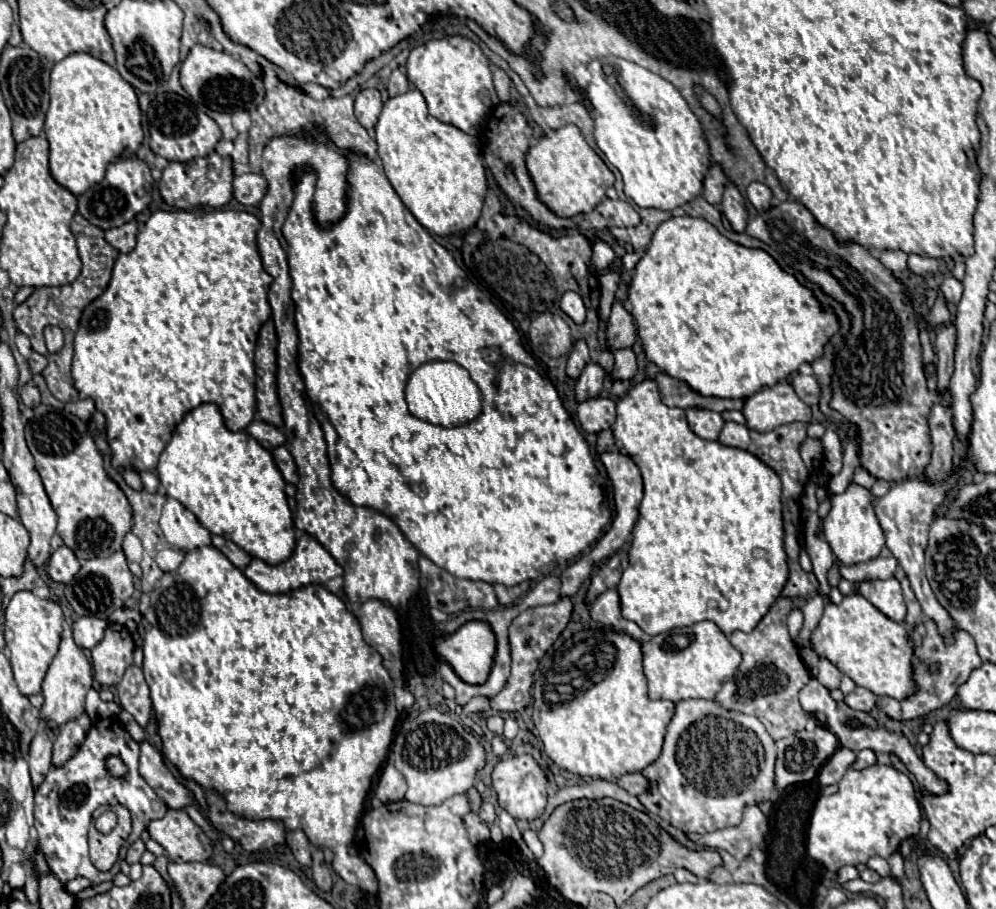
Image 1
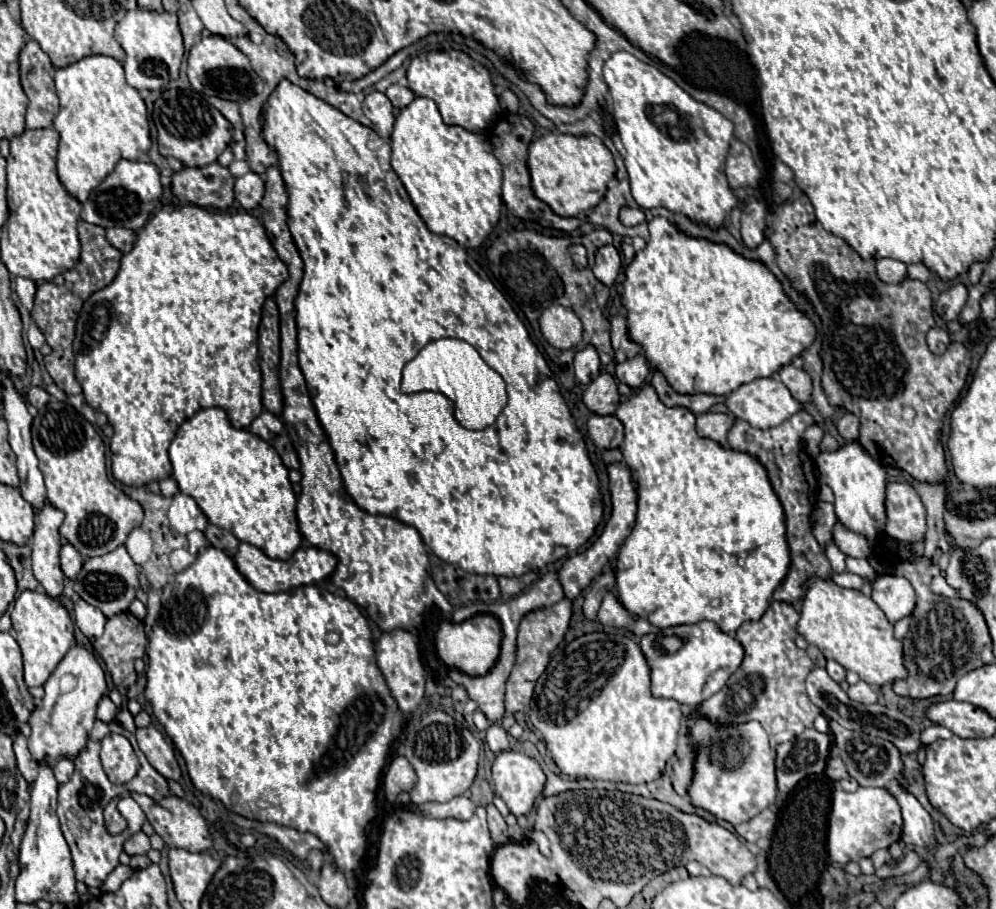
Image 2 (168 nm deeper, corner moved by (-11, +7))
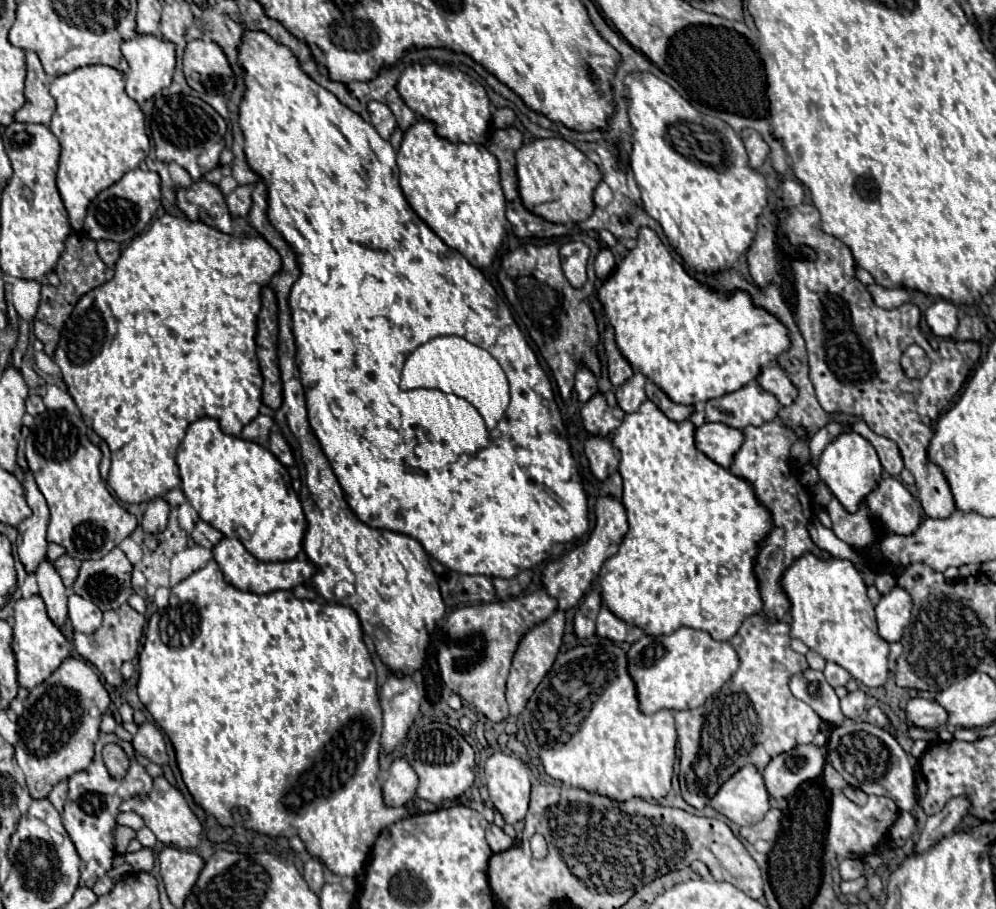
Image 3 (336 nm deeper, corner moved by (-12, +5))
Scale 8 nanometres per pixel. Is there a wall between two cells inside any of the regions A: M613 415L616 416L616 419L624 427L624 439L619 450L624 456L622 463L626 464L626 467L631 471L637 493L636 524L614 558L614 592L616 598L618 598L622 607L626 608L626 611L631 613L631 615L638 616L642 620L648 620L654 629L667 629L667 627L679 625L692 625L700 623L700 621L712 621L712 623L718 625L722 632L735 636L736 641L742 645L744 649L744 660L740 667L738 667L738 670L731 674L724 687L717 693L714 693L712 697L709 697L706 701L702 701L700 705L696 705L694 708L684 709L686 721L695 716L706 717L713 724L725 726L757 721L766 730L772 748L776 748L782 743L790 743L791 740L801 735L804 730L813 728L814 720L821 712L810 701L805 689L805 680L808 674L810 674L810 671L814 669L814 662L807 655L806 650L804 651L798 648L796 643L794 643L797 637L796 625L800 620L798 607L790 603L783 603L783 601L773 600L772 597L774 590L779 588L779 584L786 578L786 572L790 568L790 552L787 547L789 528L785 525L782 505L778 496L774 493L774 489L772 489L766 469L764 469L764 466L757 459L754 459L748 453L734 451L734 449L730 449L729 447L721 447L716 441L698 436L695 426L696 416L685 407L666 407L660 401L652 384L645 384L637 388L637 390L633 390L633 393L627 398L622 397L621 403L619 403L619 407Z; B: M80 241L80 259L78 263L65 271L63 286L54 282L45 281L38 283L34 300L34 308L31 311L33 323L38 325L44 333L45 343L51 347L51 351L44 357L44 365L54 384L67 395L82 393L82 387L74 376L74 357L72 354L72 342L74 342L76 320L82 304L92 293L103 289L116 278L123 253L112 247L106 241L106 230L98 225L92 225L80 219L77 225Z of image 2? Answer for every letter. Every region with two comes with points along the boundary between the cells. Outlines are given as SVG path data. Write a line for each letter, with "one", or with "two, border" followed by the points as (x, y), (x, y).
A: two, border (773, 600), (756, 620), (747, 619), (735, 631), (735, 635)
B: one

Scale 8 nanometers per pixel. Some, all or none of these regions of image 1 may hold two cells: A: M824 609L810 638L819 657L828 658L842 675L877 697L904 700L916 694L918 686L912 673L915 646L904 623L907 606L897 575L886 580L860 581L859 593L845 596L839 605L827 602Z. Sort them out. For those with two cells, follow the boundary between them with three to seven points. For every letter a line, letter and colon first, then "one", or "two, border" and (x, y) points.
A: two, border (859, 593), (888, 617), (895, 621), (903, 622)

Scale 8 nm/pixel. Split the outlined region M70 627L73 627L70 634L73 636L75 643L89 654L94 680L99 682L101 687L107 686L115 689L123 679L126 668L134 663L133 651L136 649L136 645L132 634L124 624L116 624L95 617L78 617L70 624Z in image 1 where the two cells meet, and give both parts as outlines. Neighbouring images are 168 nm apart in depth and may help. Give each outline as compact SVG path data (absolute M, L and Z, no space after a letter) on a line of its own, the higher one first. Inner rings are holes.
M78 617L70 624L70 627L73 627L70 634L75 643L88 653L103 640L107 626L108 620L95 617Z
M108 622L103 640L88 652L94 680L115 689L128 666L133 665L136 645L124 624Z

